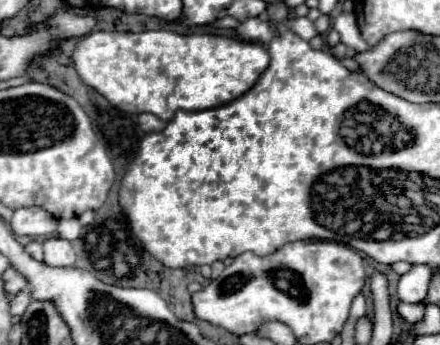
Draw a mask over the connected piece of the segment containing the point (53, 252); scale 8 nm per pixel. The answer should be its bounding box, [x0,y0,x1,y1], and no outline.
[44,238,76,266]

